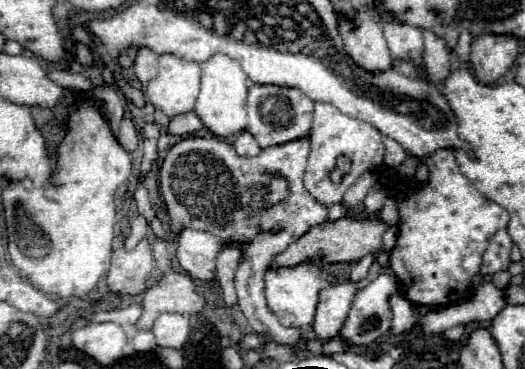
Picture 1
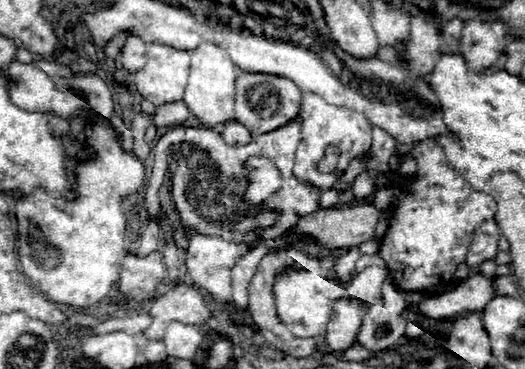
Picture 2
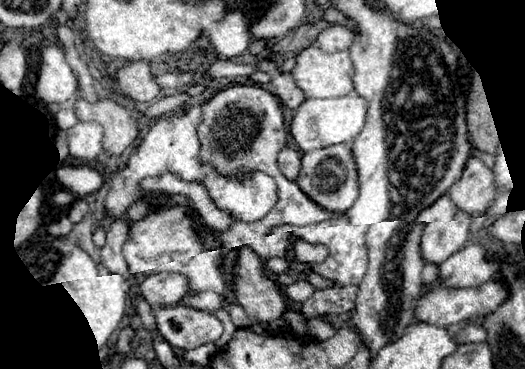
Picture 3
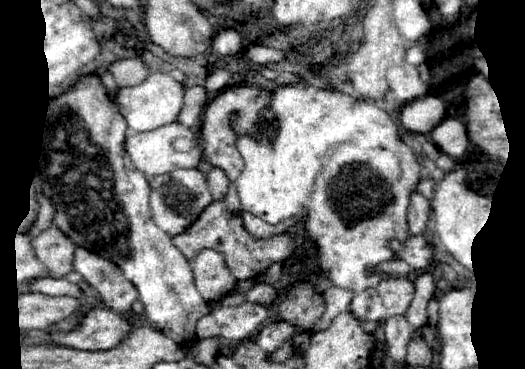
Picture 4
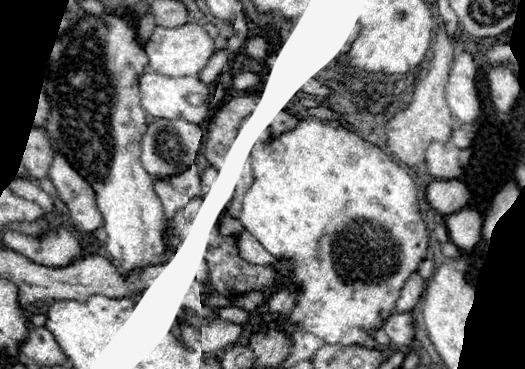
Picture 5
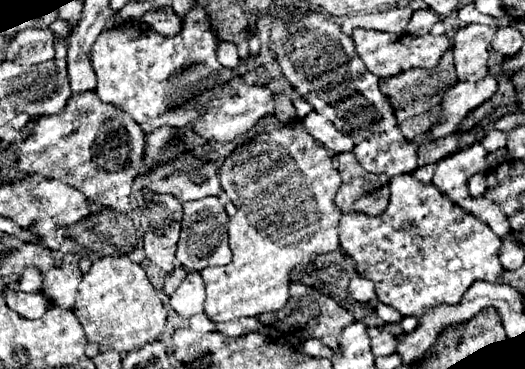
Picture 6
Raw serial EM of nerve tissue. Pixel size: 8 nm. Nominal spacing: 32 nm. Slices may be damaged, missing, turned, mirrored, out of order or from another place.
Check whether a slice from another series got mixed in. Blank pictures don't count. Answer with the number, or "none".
6

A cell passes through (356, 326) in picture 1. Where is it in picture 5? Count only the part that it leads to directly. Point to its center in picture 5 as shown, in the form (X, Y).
(337, 361)

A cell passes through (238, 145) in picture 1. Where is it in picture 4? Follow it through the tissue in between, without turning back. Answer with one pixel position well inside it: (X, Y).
(218, 181)

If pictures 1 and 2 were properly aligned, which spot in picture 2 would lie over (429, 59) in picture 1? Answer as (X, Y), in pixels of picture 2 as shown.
(417, 49)

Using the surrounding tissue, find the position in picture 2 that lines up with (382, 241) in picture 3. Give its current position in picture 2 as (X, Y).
(339, 87)

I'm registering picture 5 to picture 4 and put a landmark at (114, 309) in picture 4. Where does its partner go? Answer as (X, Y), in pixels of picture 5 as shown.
(77, 232)

